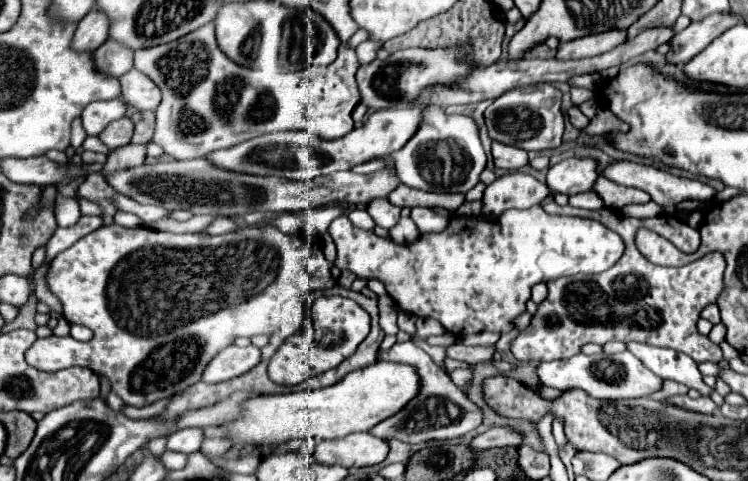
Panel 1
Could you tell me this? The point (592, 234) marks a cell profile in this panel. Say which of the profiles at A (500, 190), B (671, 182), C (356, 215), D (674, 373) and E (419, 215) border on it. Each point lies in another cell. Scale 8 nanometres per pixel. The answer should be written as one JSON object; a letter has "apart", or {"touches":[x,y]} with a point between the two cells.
{"A":{"touches":[508,209]},"B":"apart","C":{"touches":[357,226]},"D":"apart","E":{"touches":[437,232]}}

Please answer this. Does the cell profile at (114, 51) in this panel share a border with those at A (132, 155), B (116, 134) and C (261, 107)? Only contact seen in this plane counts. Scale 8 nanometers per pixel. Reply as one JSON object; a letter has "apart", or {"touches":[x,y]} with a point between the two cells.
{"A":"apart","B":"apart","C":{"touches":[133,58]}}

